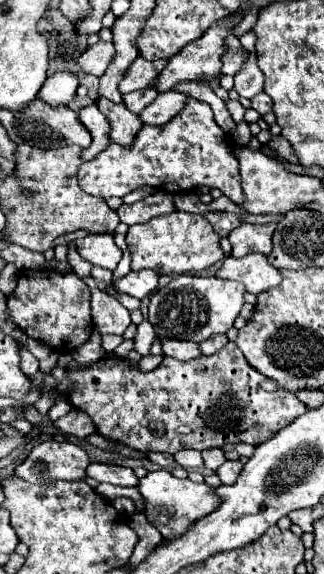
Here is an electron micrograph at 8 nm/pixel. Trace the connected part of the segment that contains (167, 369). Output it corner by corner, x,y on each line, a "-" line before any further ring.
228,342
220,352
212,356
200,356
188,362
180,362
176,358
166,356
156,370
146,374
138,372
134,364
128,364
122,358
106,358
90,368
68,372
68,376
74,382
70,402
94,420
98,434
110,436
112,440
120,440
122,444
142,452
176,454
186,448
220,448
228,442
248,442
258,446
270,440
278,430
282,430
308,410
306,404
296,398
294,392
288,392
278,382
254,370
234,342

